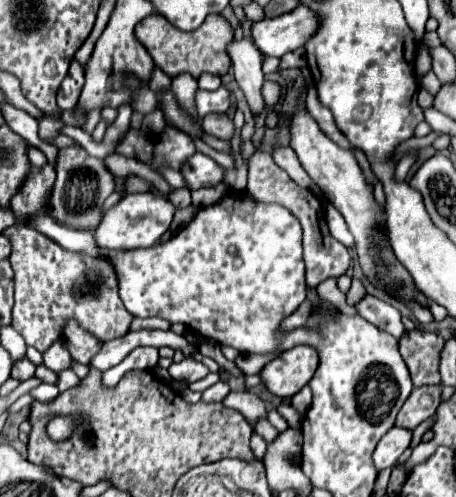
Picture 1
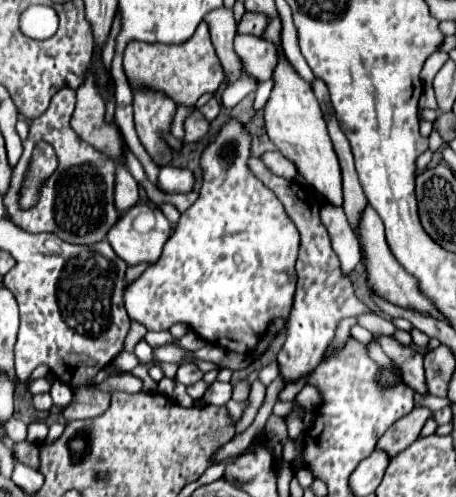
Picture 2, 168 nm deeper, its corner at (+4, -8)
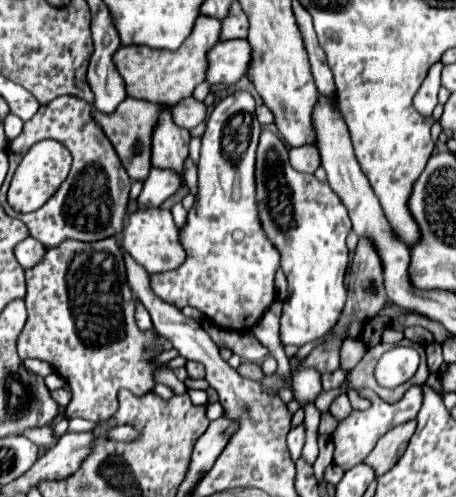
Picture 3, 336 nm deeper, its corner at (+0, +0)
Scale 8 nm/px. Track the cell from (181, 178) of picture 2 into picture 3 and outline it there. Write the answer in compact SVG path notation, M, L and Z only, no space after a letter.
M152 168L150 176L144 180L144 190L138 196L138 208L154 208L160 206L166 198L170 198L180 188L180 176L172 170Z

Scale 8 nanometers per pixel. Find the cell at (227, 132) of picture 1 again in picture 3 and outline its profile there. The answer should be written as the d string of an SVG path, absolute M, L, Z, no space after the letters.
M184 98L180 100L180 104L172 106L172 118L176 120L176 124L180 124L182 128L196 128L198 124L202 124L206 120L206 106L204 102L196 100L196 98Z

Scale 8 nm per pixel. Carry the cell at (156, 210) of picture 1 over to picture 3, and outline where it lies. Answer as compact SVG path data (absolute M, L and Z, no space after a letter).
M144 208L136 210L128 220L124 230L120 232L120 246L140 264L148 270L148 274L166 272L172 268L178 268L178 264L184 260L184 250L178 244L178 226L172 220L170 210L162 208Z

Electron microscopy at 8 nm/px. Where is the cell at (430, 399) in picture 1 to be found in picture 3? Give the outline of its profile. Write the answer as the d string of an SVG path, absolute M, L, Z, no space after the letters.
M408 420L408 422L404 422L392 430L388 430L376 442L374 450L364 460L368 466L374 468L376 476L382 476L384 472L388 472L394 466L394 462L404 454L414 430L416 430L416 420Z

